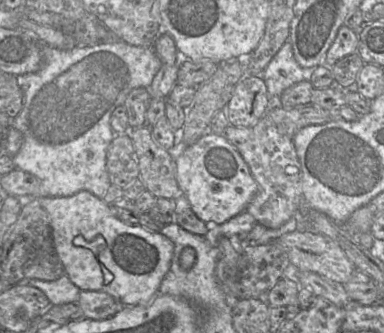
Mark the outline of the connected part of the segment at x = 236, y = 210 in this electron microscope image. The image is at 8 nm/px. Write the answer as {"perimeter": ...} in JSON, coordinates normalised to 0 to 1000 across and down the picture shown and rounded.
{"perimeter":[[[539,399],[503,435],[482,441],[456,480],[456,517],[471,580],[490,598],[510,649],[539,670],[578,673],[641,631],[669,559],[651,511],[620,450],[583,402]]]}

